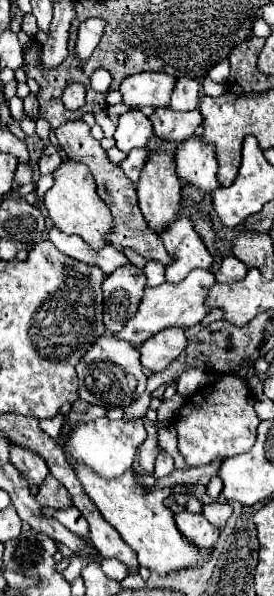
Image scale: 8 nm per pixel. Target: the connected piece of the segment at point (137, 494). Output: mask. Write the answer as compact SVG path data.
M76 465L74 469L76 469L76 475L78 475L84 491L96 503L102 517L120 533L124 543L128 543L128 547L132 547L132 551L136 551L140 567L146 567L150 573L166 575L166 573L174 573L178 569L200 567L212 557L212 549L196 547L196 545L188 543L188 539L184 539L184 535L180 535L180 529L176 527L176 521L174 521L174 513L164 505L164 499L170 497L170 491L160 489L160 491L148 493L146 489L136 487L134 471L128 471L120 479L106 481L84 465Z

